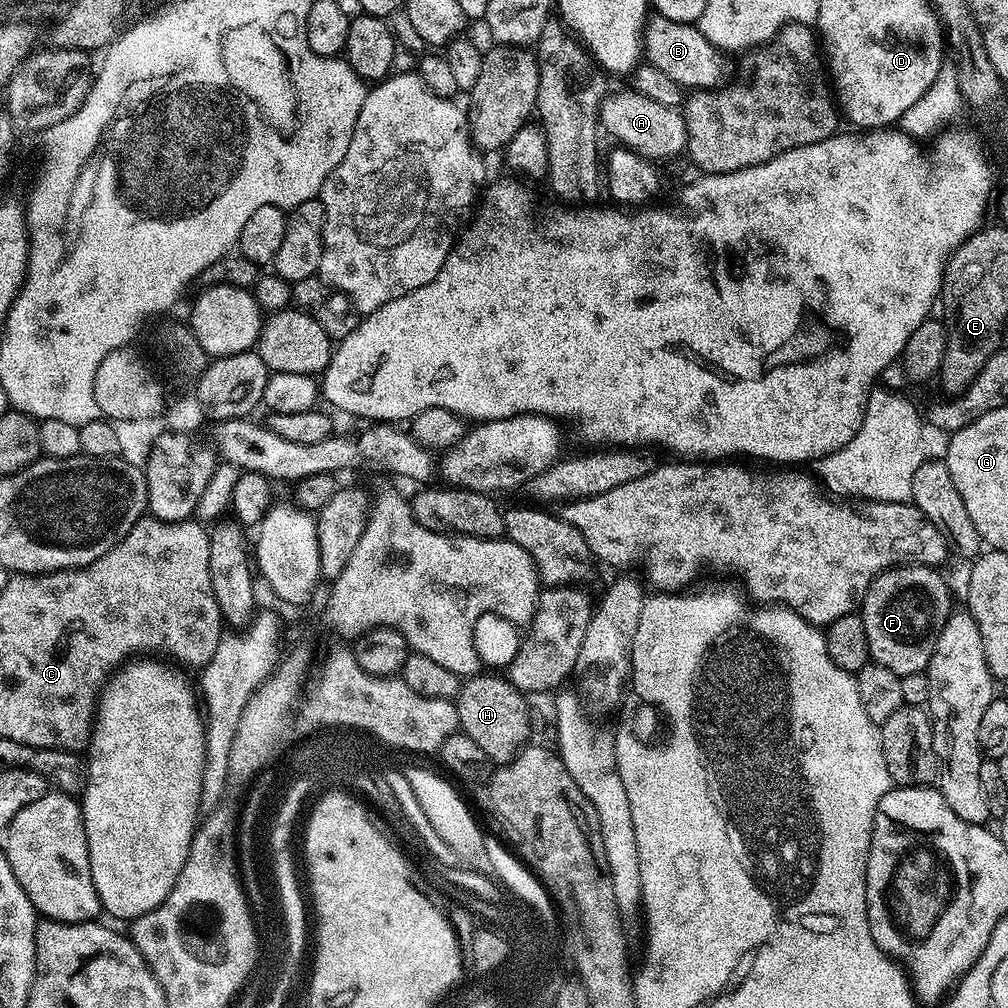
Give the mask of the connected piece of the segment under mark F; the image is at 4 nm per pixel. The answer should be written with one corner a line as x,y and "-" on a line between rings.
922,564
889,568
872,579
864,595
862,615
870,657
900,677
927,669
934,646
938,646
938,634
954,610
952,592
940,572

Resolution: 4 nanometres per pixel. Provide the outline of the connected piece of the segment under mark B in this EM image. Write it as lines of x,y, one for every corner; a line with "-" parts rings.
656,14
649,19
644,33
644,51
647,63
680,84
684,90
712,90
724,76
725,53
715,48
696,24
667,20

